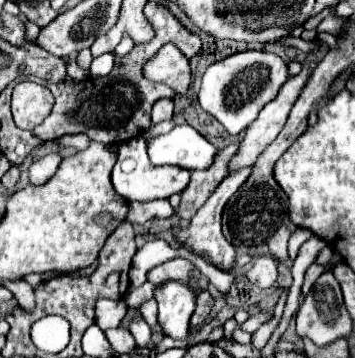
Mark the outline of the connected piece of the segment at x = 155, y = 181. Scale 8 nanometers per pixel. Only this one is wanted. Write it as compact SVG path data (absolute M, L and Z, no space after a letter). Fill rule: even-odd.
M134 137L118 147L118 161L112 171L112 185L118 195L122 195L126 201L150 201L150 199L162 199L170 197L174 193L180 193L190 181L190 171L182 167L154 167L148 161L144 139Z

